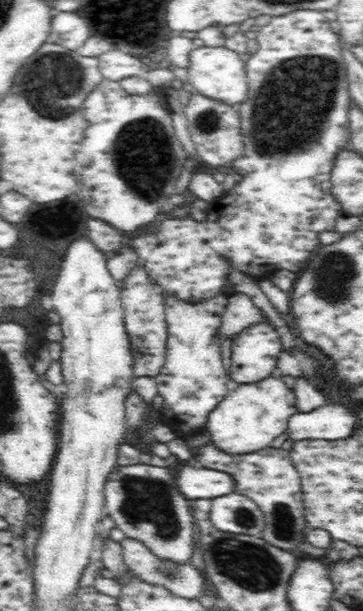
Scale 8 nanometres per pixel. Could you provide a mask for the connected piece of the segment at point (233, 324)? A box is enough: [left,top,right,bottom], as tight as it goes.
[219,292,260,339]

